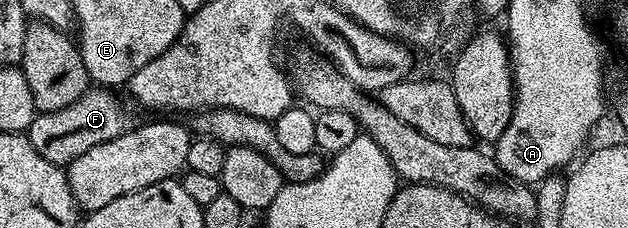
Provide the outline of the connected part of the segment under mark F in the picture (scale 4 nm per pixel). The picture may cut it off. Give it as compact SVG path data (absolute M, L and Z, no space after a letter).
M93 86L63 110L38 112L27 133L31 146L35 146L35 150L39 150L43 158L47 158L47 162L67 166L75 158L79 158L79 154L91 150L91 146L119 138L134 127L135 120L121 109L121 100L113 92L116 91L105 86Z

